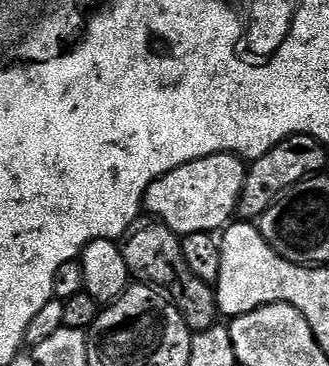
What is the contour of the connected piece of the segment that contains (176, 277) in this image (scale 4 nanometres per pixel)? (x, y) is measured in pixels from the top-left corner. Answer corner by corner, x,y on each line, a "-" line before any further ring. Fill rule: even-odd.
143,214
129,226
129,230
125,230
118,245
125,258
125,266
129,266
131,271
132,281
149,284
162,296
166,296
173,306
177,306
181,318
185,318
192,333
209,330
214,324
220,323
221,313
214,287
201,282
201,278
189,270
183,253
183,241
178,232
150,215

